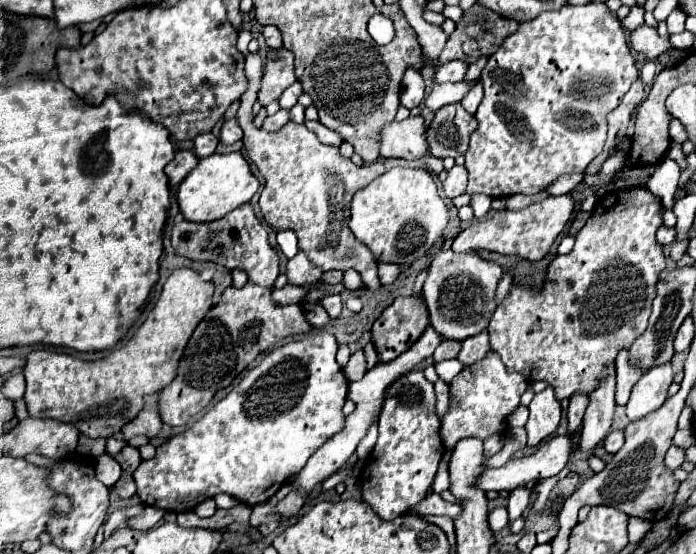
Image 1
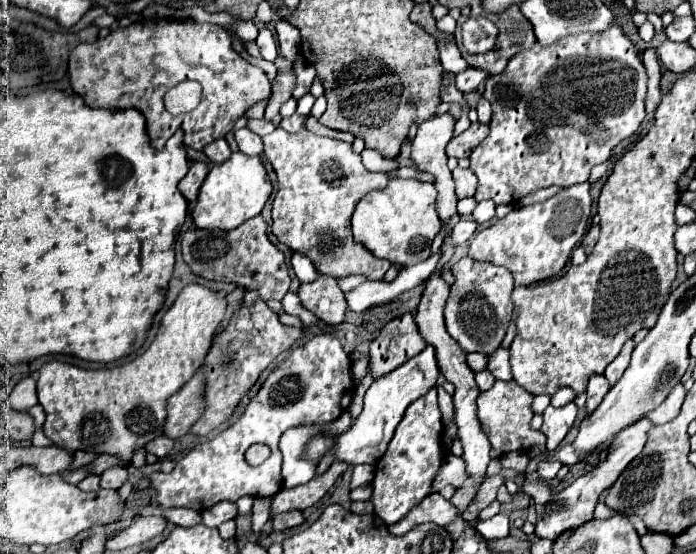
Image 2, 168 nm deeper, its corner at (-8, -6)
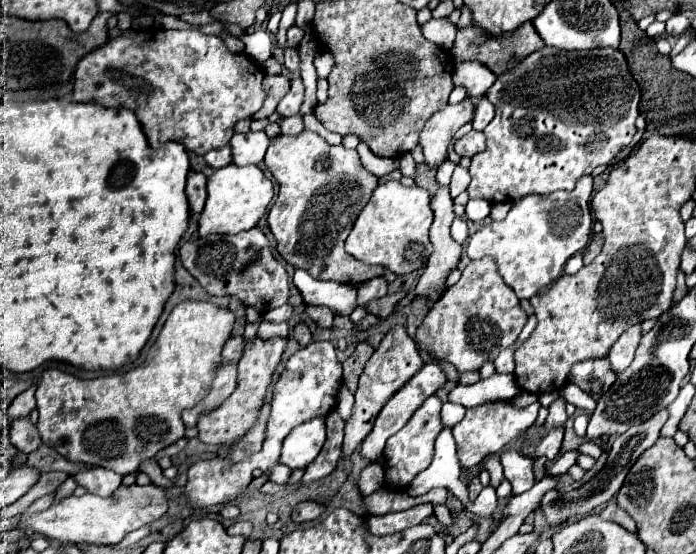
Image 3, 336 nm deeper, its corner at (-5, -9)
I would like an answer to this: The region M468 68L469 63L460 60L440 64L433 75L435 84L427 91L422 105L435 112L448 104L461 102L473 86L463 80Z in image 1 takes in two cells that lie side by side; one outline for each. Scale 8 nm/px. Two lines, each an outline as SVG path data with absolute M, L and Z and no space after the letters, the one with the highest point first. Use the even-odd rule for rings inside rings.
M460 60L440 64L440 67L435 70L435 74L433 75L434 82L435 84L443 84L463 81L464 74L468 68L469 63Z
M464 80L456 83L434 84L433 88L427 91L422 105L434 112L438 111L448 104L461 102L472 86L472 83L469 84Z

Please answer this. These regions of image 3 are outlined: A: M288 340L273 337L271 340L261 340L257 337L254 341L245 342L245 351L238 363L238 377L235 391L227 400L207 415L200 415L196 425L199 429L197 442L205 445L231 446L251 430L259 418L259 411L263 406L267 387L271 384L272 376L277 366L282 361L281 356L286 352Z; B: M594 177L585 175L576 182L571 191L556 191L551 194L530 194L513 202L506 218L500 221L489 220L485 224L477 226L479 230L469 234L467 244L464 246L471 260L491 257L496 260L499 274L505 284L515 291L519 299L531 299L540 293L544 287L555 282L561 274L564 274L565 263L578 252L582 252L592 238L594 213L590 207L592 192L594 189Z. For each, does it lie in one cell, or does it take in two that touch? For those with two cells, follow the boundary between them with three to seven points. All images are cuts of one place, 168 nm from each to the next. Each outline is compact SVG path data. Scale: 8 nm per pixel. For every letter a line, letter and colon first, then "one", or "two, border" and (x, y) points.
A: one
B: one

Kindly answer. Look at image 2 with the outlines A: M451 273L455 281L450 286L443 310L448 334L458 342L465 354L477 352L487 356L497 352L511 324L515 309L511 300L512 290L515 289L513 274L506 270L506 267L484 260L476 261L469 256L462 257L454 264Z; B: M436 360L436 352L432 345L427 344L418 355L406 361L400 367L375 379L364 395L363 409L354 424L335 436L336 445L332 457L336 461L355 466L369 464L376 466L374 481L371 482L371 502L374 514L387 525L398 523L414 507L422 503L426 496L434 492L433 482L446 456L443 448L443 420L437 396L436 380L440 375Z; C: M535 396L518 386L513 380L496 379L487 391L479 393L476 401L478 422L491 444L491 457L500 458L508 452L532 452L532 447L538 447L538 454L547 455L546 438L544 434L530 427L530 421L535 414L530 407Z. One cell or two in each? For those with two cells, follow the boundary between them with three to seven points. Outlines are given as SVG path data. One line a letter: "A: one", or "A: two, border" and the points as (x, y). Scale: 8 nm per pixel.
A: one
B: two, border (434, 387), (418, 396), (405, 409), (391, 439), (375, 464)
C: one

